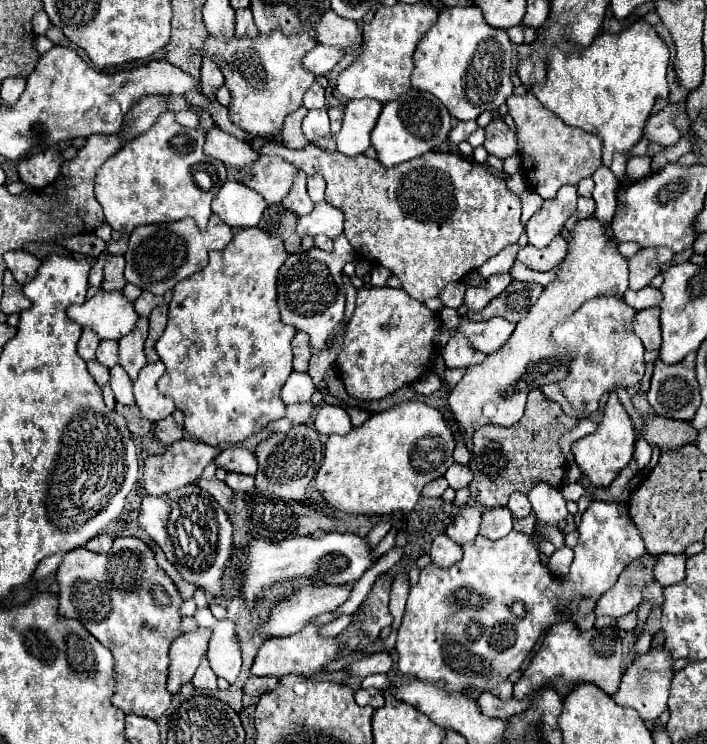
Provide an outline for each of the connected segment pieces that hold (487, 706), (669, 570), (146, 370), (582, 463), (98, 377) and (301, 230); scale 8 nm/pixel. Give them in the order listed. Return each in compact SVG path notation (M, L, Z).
M480 693L476 701L478 701L478 707L480 707L480 711L482 711L484 715L488 715L488 717L498 717L498 719L506 719L506 717L510 717L510 715L516 715L516 713L526 711L526 709L530 707L530 703L532 703L532 697L534 697L534 695L530 695L530 697L522 699L522 701L516 701L516 699L502 701L502 699L498 699L496 695L492 695L492 693Z
M664 553L658 557L656 569L654 569L654 577L662 587L680 583L686 577L686 555L672 555L672 553Z
M146 363L134 381L134 399L144 419L156 423L174 413L174 401L158 393L156 383L164 373L164 363Z
M612 391L608 397L608 403L604 407L600 427L592 435L578 439L572 445L572 453L574 453L574 459L580 467L580 471L590 479L590 483L594 487L608 487L618 477L618 473L630 463L632 453L634 453L634 443L636 443L634 425L628 419L628 413L622 407L616 391Z
M88 361L88 371L90 371L90 375L94 377L94 381L96 381L100 387L108 385L108 367L100 365L98 361Z
M320 201L310 215L304 215L298 219L298 235L326 235L330 239L336 239L342 233L344 227L344 213L338 207L328 205L326 201Z

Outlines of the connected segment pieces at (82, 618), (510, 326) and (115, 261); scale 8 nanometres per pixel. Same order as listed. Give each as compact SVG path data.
M118 537L104 555L80 547L62 557L56 579L60 583L58 613L78 619L114 655L118 679L112 705L124 713L160 719L172 701L166 691L168 649L182 635L182 597L174 581L158 567L152 549L136 537Z
M466 317L460 319L458 331L470 339L472 347L482 351L482 353L494 353L496 349L500 349L508 337L514 333L516 323L512 321L504 321L502 317L492 317L488 321L470 321Z
M110 255L106 265L104 265L102 289L104 291L122 291L124 285L126 285L126 279L124 279L124 257Z

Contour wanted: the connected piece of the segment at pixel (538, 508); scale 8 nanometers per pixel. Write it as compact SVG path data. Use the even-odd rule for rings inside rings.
M536 483L532 485L528 499L536 513L536 519L546 525L558 525L568 515L560 487L552 487L548 483Z

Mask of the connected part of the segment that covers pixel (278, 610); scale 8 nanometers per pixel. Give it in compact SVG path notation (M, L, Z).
M306 585L292 597L272 605L272 613L262 627L270 637L298 633L314 617L338 609L350 597L352 585Z

